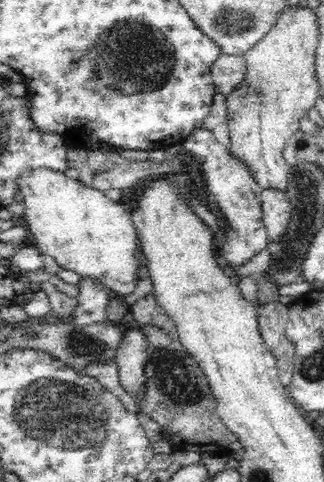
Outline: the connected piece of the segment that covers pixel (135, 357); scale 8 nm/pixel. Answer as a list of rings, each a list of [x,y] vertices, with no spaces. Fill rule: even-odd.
[[[138,328],[128,329],[115,354],[115,362],[119,366],[119,383],[138,405],[148,393],[148,378],[145,373],[148,351],[145,336]]]

